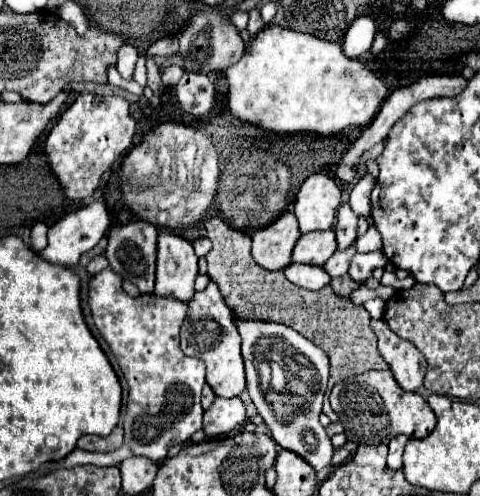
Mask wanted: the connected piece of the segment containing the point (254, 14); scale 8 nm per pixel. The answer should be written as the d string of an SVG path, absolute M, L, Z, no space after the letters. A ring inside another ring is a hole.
M253 8L253 10L249 12L247 32L253 36L253 34L257 34L257 32L259 32L263 26L265 26L265 24L263 24L263 20L261 20L261 14L259 14L259 10L257 10L257 8Z

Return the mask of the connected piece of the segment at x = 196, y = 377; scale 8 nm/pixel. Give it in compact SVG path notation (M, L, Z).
M105 268L103 272L95 274L89 280L87 302L91 308L93 324L99 330L99 334L103 336L103 340L109 344L113 356L119 362L119 368L121 368L125 380L127 380L127 386L129 386L127 412L125 412L125 420L123 420L125 442L121 448L115 448L105 454L89 454L89 452L75 448L67 458L49 462L49 464L41 466L37 472L33 470L31 474L27 474L27 478L39 478L57 468L73 468L73 466L87 466L87 464L119 466L119 462L123 462L125 458L131 458L131 456L145 456L153 462L161 462L161 460L165 460L171 446L187 442L193 432L201 430L201 418L203 418L201 390L205 386L205 364L199 358L187 358L179 348L179 328L185 320L187 304L177 302L175 298L161 298L157 294L141 294L141 296L133 298L123 292L121 278L111 268Z

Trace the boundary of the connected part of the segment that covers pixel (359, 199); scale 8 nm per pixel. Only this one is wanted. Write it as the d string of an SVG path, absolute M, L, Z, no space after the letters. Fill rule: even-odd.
M365 174L357 184L355 188L351 190L351 196L349 196L349 206L355 210L357 216L369 216L371 214L371 202L369 202L369 194L375 186L375 178L371 174Z

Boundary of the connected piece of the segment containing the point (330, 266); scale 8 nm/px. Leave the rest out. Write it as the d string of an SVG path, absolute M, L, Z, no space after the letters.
M355 246L347 248L345 252L343 252L343 250L337 250L337 252L335 252L335 254L333 254L325 264L323 264L323 270L325 270L331 278L337 278L337 276L347 274L353 254L355 254Z

